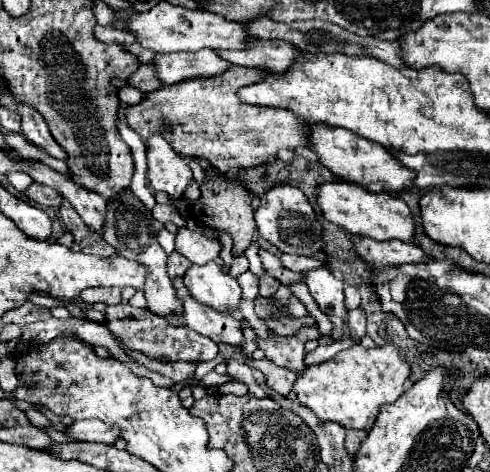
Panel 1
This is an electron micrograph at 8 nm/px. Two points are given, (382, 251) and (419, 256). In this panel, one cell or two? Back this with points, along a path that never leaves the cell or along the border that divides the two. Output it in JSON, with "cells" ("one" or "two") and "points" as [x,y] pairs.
{"cells":"one","points":[[412,257]]}

